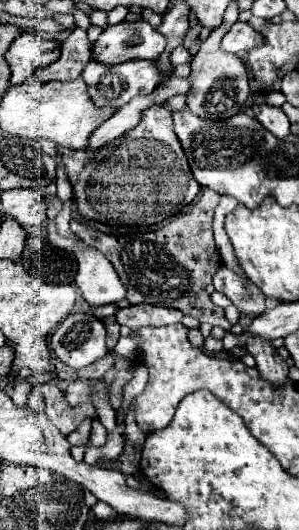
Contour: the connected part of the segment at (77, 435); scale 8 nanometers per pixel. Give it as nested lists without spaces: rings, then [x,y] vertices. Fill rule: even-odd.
[[[94,416],[94,418],[82,422],[82,426],[78,426],[78,430],[74,430],[72,434],[68,434],[68,440],[70,440],[70,442],[72,442],[72,440],[84,440],[84,442],[88,442],[88,436],[90,436],[90,422],[97,418],[98,416]]]

